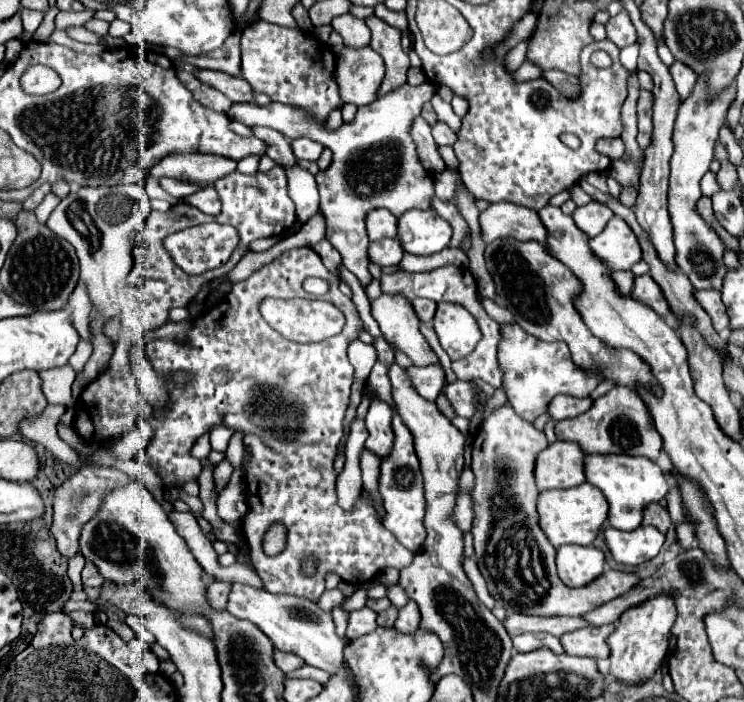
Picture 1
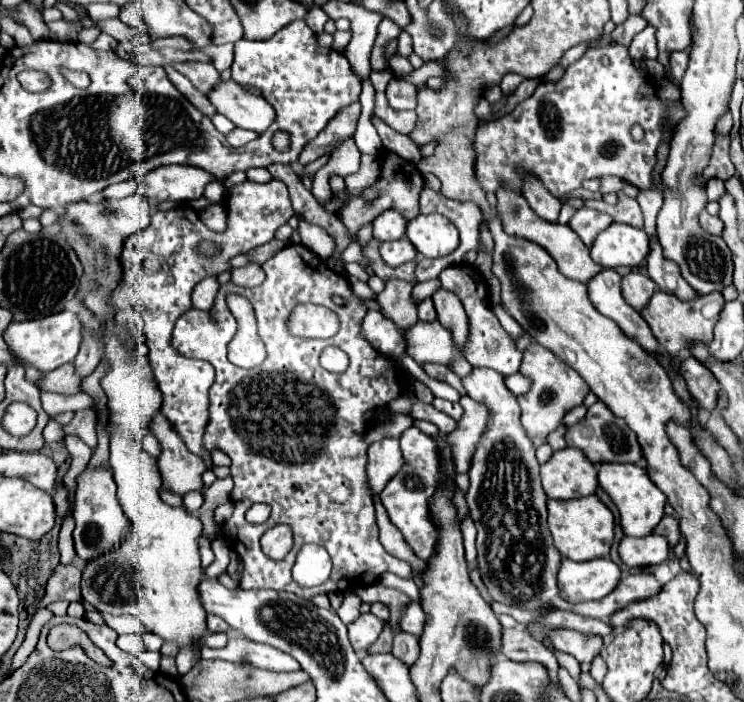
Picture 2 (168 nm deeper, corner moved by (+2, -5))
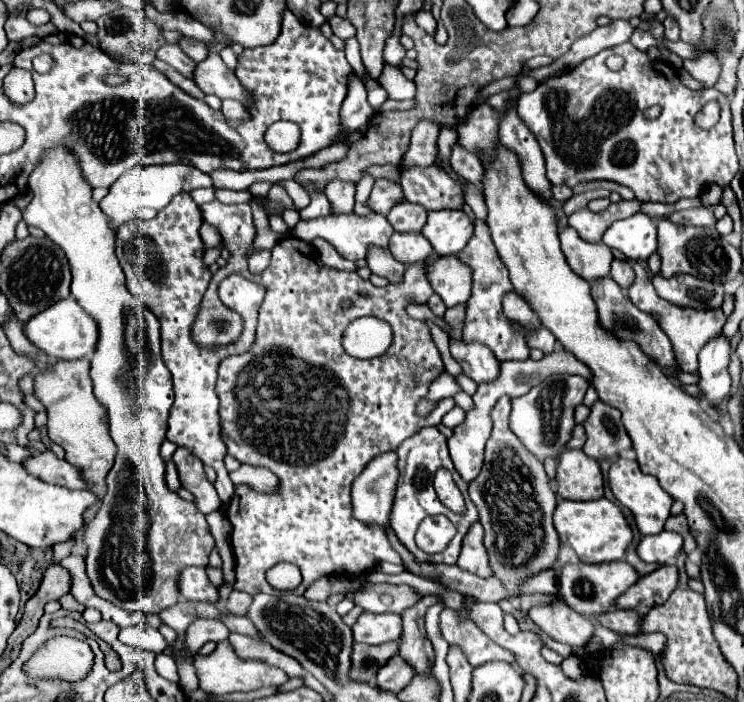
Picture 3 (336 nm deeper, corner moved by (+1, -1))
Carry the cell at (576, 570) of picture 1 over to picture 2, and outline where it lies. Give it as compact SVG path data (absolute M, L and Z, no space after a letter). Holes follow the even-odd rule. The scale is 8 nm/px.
M562 558L558 572L560 596L570 604L600 600L608 596L620 582L620 568L610 558L590 562L572 562Z

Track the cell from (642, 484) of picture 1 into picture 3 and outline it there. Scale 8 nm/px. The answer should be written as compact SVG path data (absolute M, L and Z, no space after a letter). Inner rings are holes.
M619 458L609 468L609 486L615 498L633 512L641 534L659 534L663 530L663 524L669 518L669 508L673 504L673 498L659 486L659 480L655 480L655 476L643 474L635 460Z

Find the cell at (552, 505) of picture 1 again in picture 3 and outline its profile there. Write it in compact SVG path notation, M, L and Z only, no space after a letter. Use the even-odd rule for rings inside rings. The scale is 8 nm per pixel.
M607 498L589 500L589 502L571 502L571 500L559 500L553 524L559 534L561 544L567 544L575 550L577 558L585 564L601 564L611 560L621 560L625 554L625 548L631 542L631 528L621 512L621 508Z

